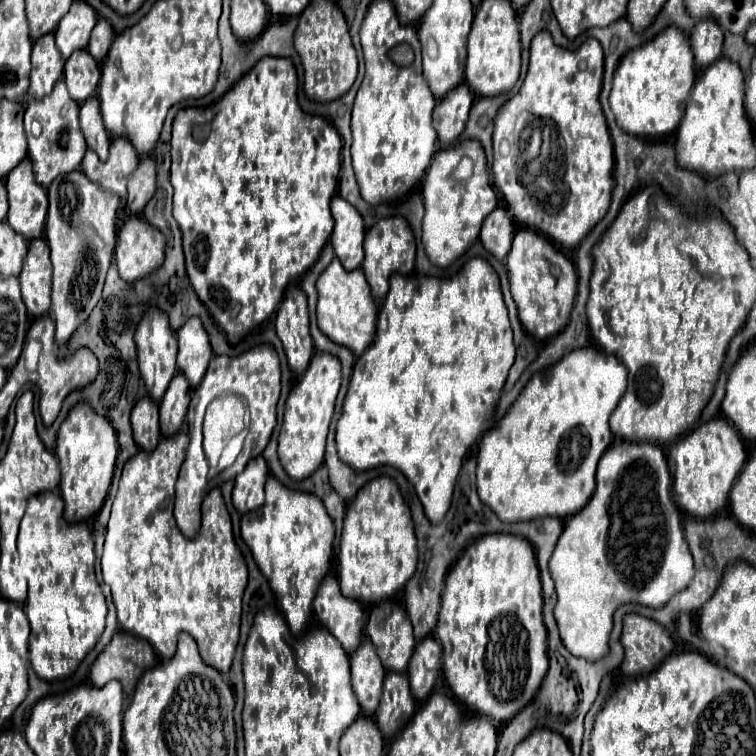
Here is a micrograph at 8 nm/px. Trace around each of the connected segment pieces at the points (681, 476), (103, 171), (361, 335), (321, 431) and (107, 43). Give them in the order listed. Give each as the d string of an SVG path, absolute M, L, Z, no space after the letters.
M715 417L679 439L667 451L667 461L673 475L675 503L695 517L711 517L727 505L729 491L745 463L745 451L735 427L723 417Z
M119 135L111 139L109 157L101 161L95 151L87 149L81 161L81 171L95 183L101 183L103 189L119 195L119 199L127 197L127 185L131 175L139 165L139 153L131 147L127 135Z
M335 257L333 263L319 275L317 293L319 293L319 303L317 303L319 329L335 343L355 351L355 355L361 355L375 337L375 315L377 315L377 303L371 295L363 271L361 269L347 271L341 265L341 261Z
M317 351L309 361L307 371L299 377L285 401L283 427L279 433L279 459L283 469L297 481L309 477L321 463L325 453L325 439L333 417L335 397L341 387L341 363L335 355Z
M99 17L93 31L91 31L91 41L87 45L87 51L97 59L103 61L109 47L111 47L111 39L115 37L115 31L111 27L111 23L105 17Z

